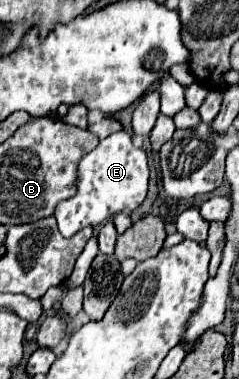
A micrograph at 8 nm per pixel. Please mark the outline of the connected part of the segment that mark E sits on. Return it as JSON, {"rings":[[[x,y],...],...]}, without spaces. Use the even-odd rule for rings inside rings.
{"rings":[[[126,131],[112,133],[102,139],[78,165],[78,193],[72,199],[60,201],[56,207],[58,229],[64,237],[72,237],[84,227],[96,227],[116,213],[132,213],[146,197],[148,191],[148,163],[142,147],[132,145]]]}

